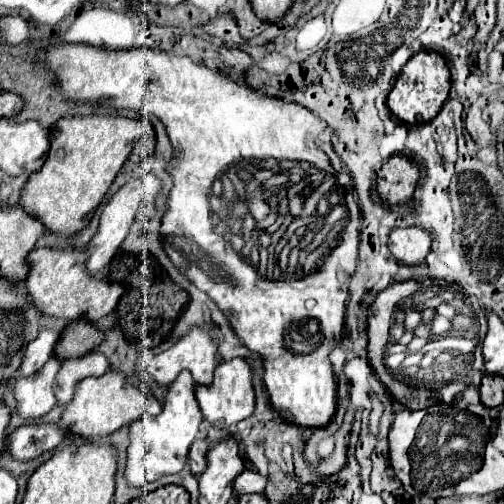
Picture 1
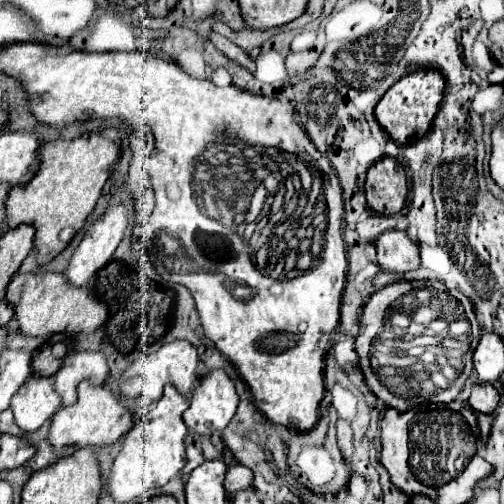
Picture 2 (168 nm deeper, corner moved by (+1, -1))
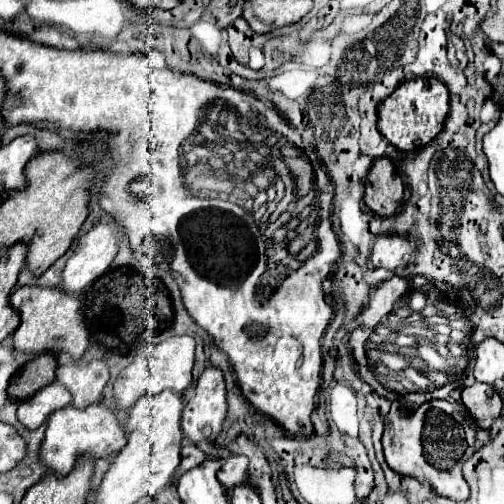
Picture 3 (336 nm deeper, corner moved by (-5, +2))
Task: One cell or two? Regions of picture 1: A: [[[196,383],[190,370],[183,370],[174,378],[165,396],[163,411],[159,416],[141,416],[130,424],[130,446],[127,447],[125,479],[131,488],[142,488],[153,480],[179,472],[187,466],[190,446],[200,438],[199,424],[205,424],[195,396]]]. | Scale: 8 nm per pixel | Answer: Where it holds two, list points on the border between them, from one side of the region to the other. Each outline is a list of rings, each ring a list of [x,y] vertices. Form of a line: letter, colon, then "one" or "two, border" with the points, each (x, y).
A: one

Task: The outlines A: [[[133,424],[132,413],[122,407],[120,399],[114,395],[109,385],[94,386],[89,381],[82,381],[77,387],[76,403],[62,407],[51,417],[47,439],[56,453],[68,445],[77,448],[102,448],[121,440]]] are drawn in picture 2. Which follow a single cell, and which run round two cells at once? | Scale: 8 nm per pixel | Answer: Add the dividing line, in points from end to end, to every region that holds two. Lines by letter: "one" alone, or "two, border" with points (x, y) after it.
A: one

